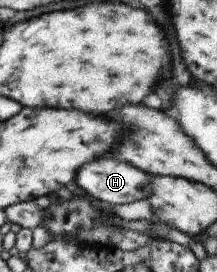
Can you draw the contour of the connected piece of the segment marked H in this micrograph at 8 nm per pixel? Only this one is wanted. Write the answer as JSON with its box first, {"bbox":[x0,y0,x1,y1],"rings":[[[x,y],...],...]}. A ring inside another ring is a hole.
{"bbox":[74,158,151,204],"rings":[[[99,158],[99,160],[91,160],[85,162],[77,174],[75,174],[74,182],[77,187],[84,190],[86,194],[93,196],[96,200],[114,204],[127,204],[134,200],[141,200],[147,198],[151,192],[151,184],[149,184],[149,176],[147,172],[131,166],[128,162],[121,162],[115,158]]]}

